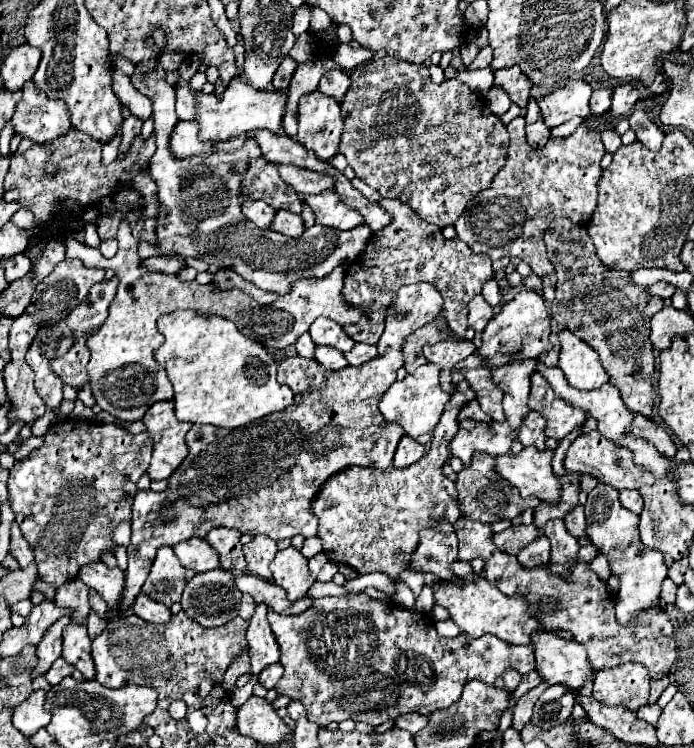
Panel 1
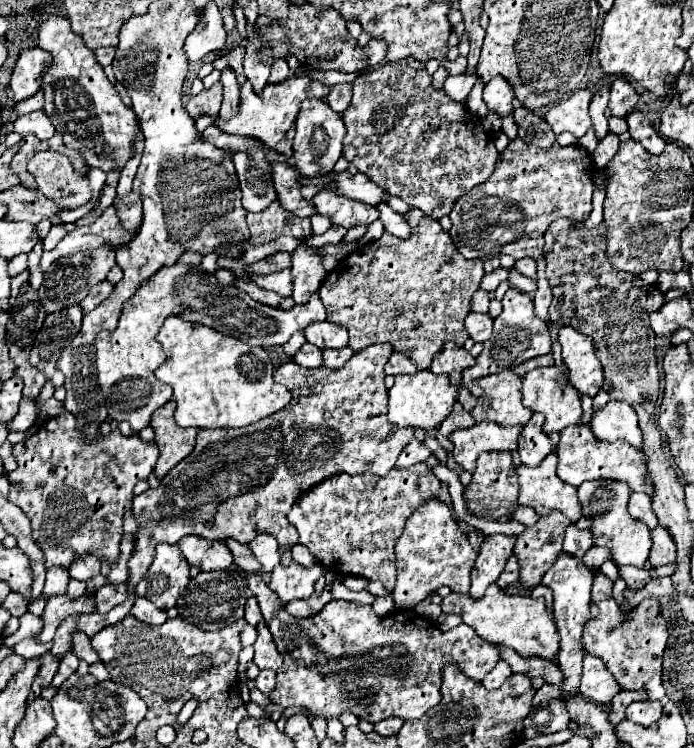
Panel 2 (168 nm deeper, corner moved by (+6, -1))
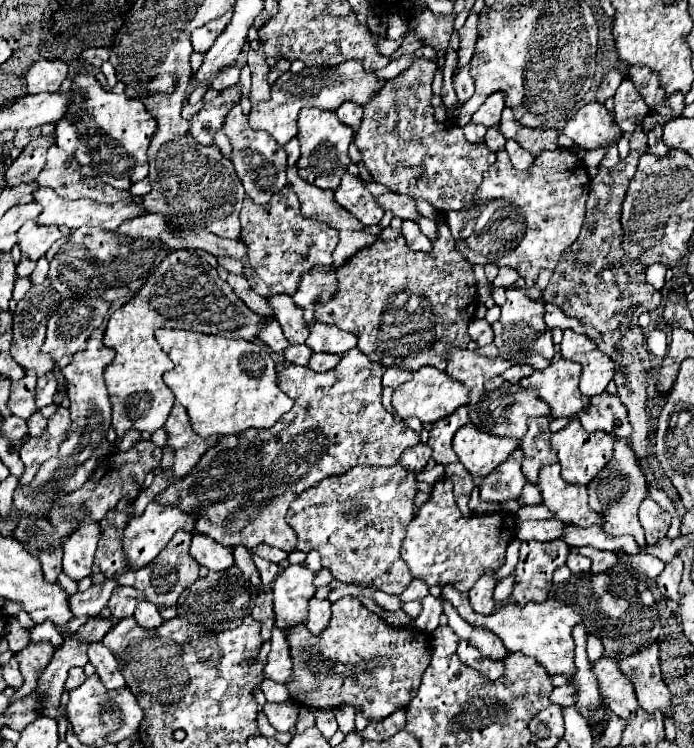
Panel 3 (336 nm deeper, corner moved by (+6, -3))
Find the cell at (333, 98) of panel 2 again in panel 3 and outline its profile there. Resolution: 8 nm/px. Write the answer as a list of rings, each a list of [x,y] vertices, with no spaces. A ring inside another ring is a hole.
[[[346,103],[336,111],[336,115],[344,125],[350,125],[356,131],[360,127],[360,121],[362,121],[362,107],[354,105],[354,103]]]

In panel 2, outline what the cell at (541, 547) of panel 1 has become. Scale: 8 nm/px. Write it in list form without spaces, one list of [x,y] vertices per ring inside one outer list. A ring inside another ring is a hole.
[[[512,555],[512,557],[508,559],[508,563],[506,563],[506,567],[504,567],[504,571],[500,573],[500,577],[498,577],[496,583],[498,583],[500,589],[504,589],[506,585],[516,583],[518,577],[520,577],[520,565],[518,565],[518,559]]]

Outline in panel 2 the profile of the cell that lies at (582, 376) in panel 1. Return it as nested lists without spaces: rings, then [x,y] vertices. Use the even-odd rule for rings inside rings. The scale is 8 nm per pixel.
[[[560,327],[558,341],[562,345],[562,359],[568,367],[568,379],[572,387],[594,397],[600,391],[604,377],[590,339],[572,327]]]

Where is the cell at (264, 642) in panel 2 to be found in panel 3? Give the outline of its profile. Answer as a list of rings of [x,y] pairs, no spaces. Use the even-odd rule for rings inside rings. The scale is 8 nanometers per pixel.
[[[274,627],[272,631],[272,649],[268,653],[268,663],[264,667],[268,679],[276,683],[286,683],[292,679],[292,659],[290,659],[290,645],[286,639],[286,631]]]

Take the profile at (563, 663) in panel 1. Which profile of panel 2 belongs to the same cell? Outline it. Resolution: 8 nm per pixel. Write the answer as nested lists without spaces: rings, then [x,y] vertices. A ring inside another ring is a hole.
[[[584,655],[584,669],[580,675],[580,693],[596,703],[610,703],[612,697],[620,691],[616,679],[606,671],[604,663],[598,657]]]

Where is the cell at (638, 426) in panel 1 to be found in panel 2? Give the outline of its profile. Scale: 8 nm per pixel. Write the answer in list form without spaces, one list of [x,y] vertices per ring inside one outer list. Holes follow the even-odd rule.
[[[610,401],[602,411],[592,415],[590,429],[606,443],[626,441],[634,449],[642,449],[642,431],[638,427],[636,411],[628,403]]]

